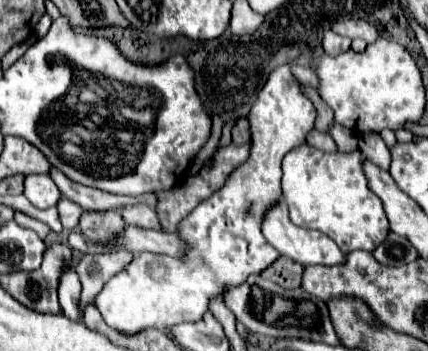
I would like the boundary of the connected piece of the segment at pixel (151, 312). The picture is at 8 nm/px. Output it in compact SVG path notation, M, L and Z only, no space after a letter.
M289 65L277 67L265 87L259 91L255 105L251 107L249 115L249 131L251 131L251 149L249 157L227 177L221 189L217 189L211 197L203 199L181 223L177 229L179 239L187 245L181 257L169 255L137 255L127 269L117 273L103 291L95 297L95 305L99 307L107 325L133 335L135 331L143 331L147 327L167 329L171 323L185 323L185 321L199 321L207 311L213 299L221 299L229 287L237 287L247 281L249 275L265 271L275 259L279 259L279 251L273 249L263 233L261 223L265 213L279 203L281 199L281 161L283 157L305 143L307 133L313 129L315 121L315 107L313 103L299 91L297 79L291 75Z

